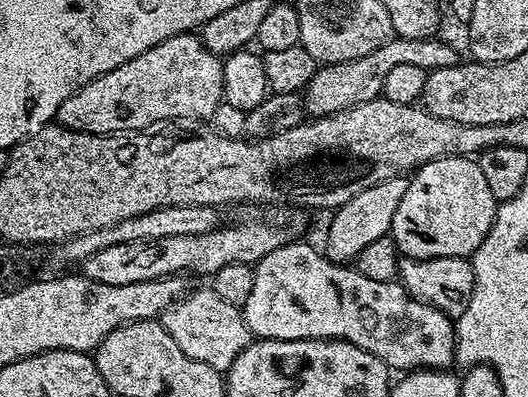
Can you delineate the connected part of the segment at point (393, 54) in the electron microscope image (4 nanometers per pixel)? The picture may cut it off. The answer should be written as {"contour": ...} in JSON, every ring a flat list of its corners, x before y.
{"contour":[[395,36,380,48,376,48,376,52,368,52,368,56,360,56,356,60,347,62,319,65,304,91,305,113,314,118,323,118,326,114,335,114,372,101,381,95,384,88,384,76,388,76,389,70,400,64,412,64,415,68,424,68,428,72,445,66,457,66,460,55,448,43,441,42,440,39,441,37,435,36,412,40]]}

